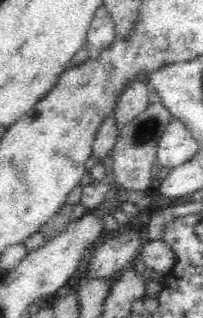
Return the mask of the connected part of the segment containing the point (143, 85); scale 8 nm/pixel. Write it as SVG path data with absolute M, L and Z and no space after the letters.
M137 78L122 89L122 93L116 99L113 112L113 118L119 127L130 123L149 106L148 95L150 91L147 82L142 78Z

